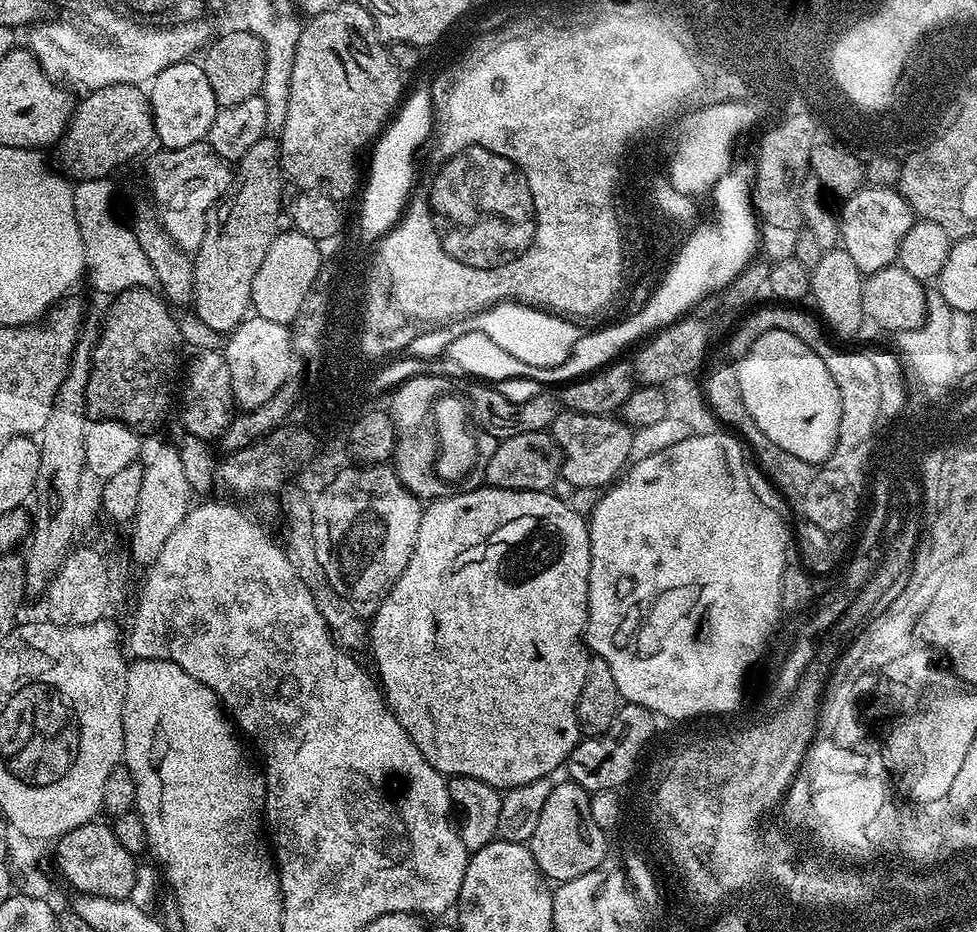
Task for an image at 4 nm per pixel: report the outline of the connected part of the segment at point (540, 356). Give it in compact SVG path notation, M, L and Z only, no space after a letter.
M502 302L486 311L476 312L473 316L466 316L462 323L458 323L458 332L456 332L455 325L448 325L433 332L420 334L416 340L416 346L420 348L420 355L428 354L426 348L438 348L441 355L445 355L449 344L454 342L455 339L466 333L478 332L493 339L502 350L506 350L508 354L521 359L522 362L529 363L530 366L556 366L569 357L573 352L574 345L577 344L582 335L581 328L579 329L574 325L577 323L545 309L532 306L532 314L536 314L536 316L530 316L532 324L518 324L516 320L506 320L506 318L500 316L500 310L502 310Z

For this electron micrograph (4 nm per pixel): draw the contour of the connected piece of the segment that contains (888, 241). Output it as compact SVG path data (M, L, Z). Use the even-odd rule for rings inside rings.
M865 186L847 197L838 208L840 218L840 244L844 252L854 258L861 274L874 273L891 265L899 257L902 238L914 222L912 207L895 187Z

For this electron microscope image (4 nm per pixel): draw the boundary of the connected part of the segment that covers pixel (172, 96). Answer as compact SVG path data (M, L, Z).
M191 59L174 62L174 66L166 66L166 70L162 70L150 81L147 94L152 107L156 140L161 149L194 146L207 137L218 105L214 90L206 79L203 63Z

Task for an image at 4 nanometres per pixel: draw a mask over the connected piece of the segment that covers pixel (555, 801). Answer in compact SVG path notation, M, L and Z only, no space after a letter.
M553 783L530 841L534 862L538 862L540 873L552 882L582 878L582 874L597 871L608 852L605 829L600 828L598 822L594 822L594 814L590 814L591 795L582 786L563 783Z

